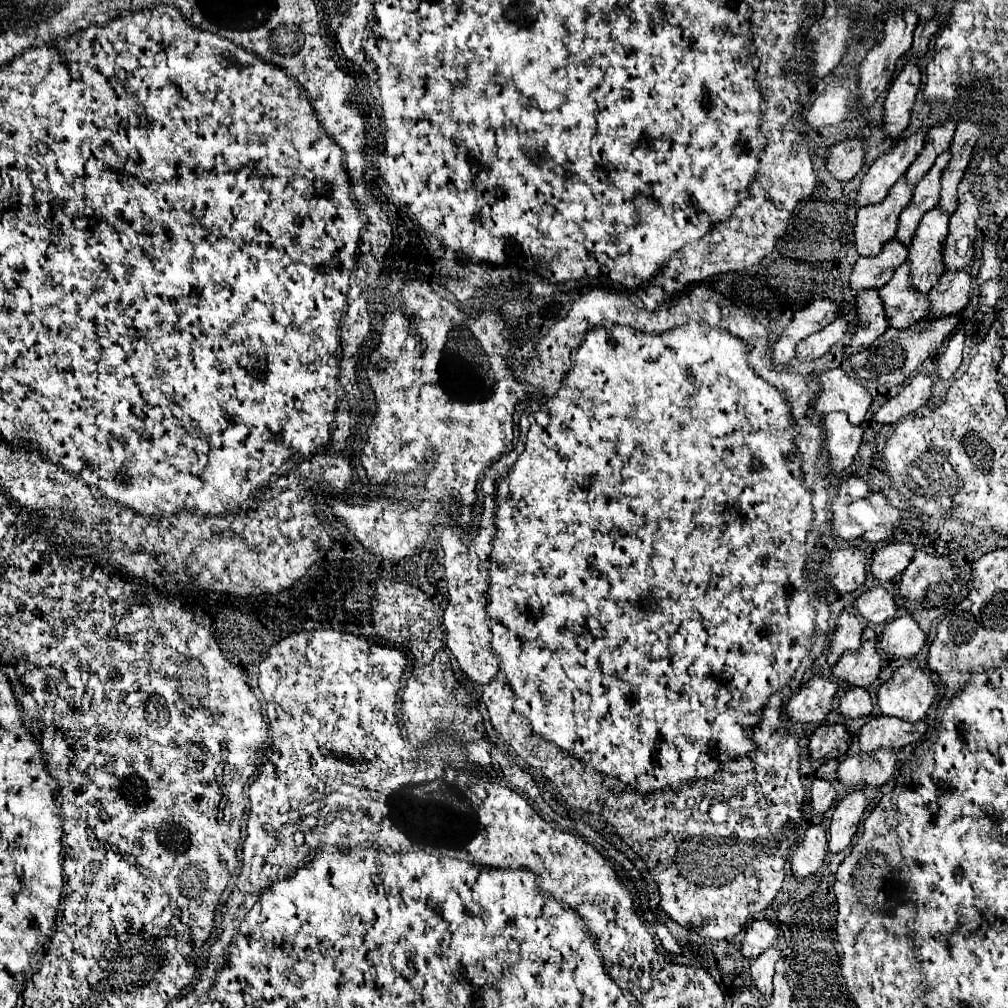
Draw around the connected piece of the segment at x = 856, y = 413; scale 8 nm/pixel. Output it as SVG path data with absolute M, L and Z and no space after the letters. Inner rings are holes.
M843 368L827 370L819 378L821 394L815 400L815 412L817 414L829 414L829 412L845 412L853 426L859 426L865 422L865 414L873 404L873 396L863 388L859 378L855 374L847 374Z

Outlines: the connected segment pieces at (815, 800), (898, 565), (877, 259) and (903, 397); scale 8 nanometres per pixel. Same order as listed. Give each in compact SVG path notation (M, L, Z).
M817 778L811 786L811 806L815 814L823 814L831 808L831 804L835 802L837 792L835 792L835 780L827 780L827 778Z
M893 542L893 544L881 548L881 550L877 550L873 554L871 572L881 582L893 580L895 576L899 576L909 566L913 556L915 556L915 546L913 544L909 544L909 542Z
M899 240L887 242L877 256L861 256L851 272L851 288L867 290L885 286L899 264L903 264L909 256L909 248Z
M929 374L913 376L913 380L905 388L901 388L901 392L895 398L887 400L877 410L873 420L883 424L895 424L903 416L913 414L917 408L925 406L927 400L931 398L931 388L933 388L933 378Z

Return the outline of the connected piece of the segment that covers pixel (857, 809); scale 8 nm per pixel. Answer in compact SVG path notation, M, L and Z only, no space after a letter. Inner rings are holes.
M863 790L849 792L837 802L831 822L829 822L829 850L831 852L841 852L851 844L853 836L859 830L867 804L869 804L869 798Z

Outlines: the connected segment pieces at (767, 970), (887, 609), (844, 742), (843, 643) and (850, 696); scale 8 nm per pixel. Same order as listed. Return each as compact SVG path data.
M775 944L767 948L761 956L751 960L751 980L761 994L773 992L773 966L781 956L781 946Z
M883 586L875 588L875 590L867 590L863 592L857 600L855 600L855 610L867 618L873 624L881 624L881 622L889 622L895 618L895 612L899 610L895 596L891 592L887 592Z
M821 724L811 740L809 750L811 758L817 762L825 762L831 758L839 758L851 746L851 732L843 724Z
M843 612L837 620L837 628L831 640L831 652L829 652L829 666L833 666L843 652L855 652L861 648L861 632L863 632L863 624L859 620L859 616L855 612Z
M853 686L845 692L845 696L841 698L841 706L839 712L845 718L861 718L861 716L871 716L873 712L873 700L869 696L867 688L861 686Z

